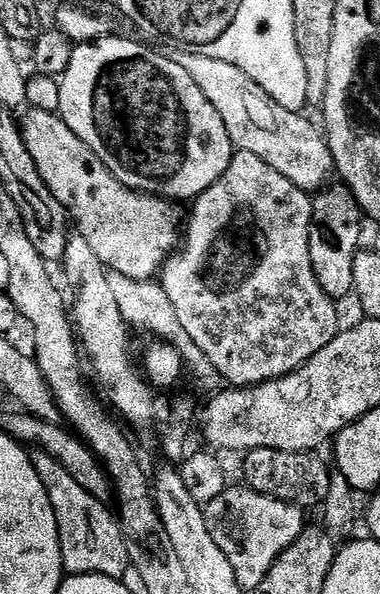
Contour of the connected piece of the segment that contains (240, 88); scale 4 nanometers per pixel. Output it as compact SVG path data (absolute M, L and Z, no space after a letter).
M174 48L169 51L172 60L196 80L196 88L208 96L210 103L220 112L220 120L224 120L224 128L228 128L228 136L232 140L235 151L243 150L252 152L254 156L259 156L269 167L275 168L282 176L290 179L292 184L307 192L316 192L323 189L329 183L329 176L335 171L334 158L331 155L330 146L325 140L325 135L306 118L307 115L281 107L276 100L272 100L264 88L248 76L236 64L227 64L225 60L212 60L212 56L200 56L194 54L191 50Z

